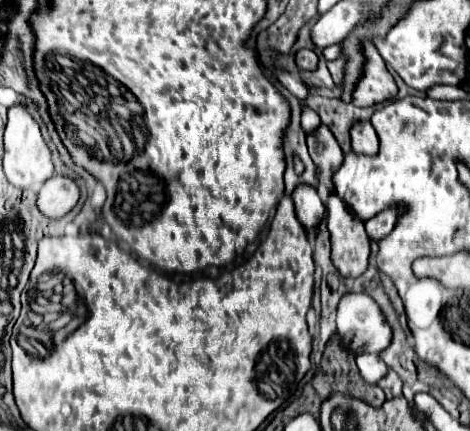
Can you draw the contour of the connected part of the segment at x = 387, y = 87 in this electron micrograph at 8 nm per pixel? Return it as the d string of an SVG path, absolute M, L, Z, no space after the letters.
M366 43L364 53L368 59L364 77L360 79L360 83L352 95L352 103L356 107L368 107L374 103L388 101L388 99L396 97L396 93L398 93L396 81L394 81L394 77L388 77L390 71L386 69L384 61L380 59L380 53L376 51L376 47L372 43Z

